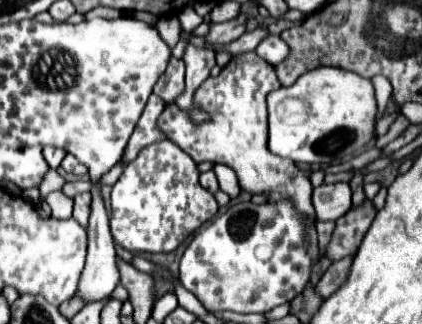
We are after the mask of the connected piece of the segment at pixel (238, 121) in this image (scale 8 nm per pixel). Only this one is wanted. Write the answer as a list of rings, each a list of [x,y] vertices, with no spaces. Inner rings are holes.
[[[247,52],[241,56],[231,58],[231,62],[221,70],[221,74],[217,78],[207,78],[199,90],[195,90],[195,106],[199,106],[199,110],[209,114],[207,122],[195,124],[191,122],[191,116],[185,110],[179,110],[177,106],[169,104],[165,106],[163,114],[159,116],[159,130],[171,140],[175,142],[183,152],[187,152],[195,162],[211,162],[211,164],[225,164],[229,168],[235,170],[239,186],[249,192],[249,194],[265,194],[267,202],[281,202],[281,200],[289,200],[295,210],[303,216],[303,222],[309,220],[309,214],[313,212],[313,204],[311,204],[311,182],[309,178],[287,158],[279,158],[275,154],[271,154],[271,150],[267,150],[267,104],[265,104],[265,96],[271,90],[277,90],[281,86],[281,82],[277,80],[277,74],[273,70],[271,64],[263,62],[263,58],[259,58],[255,52]]]

